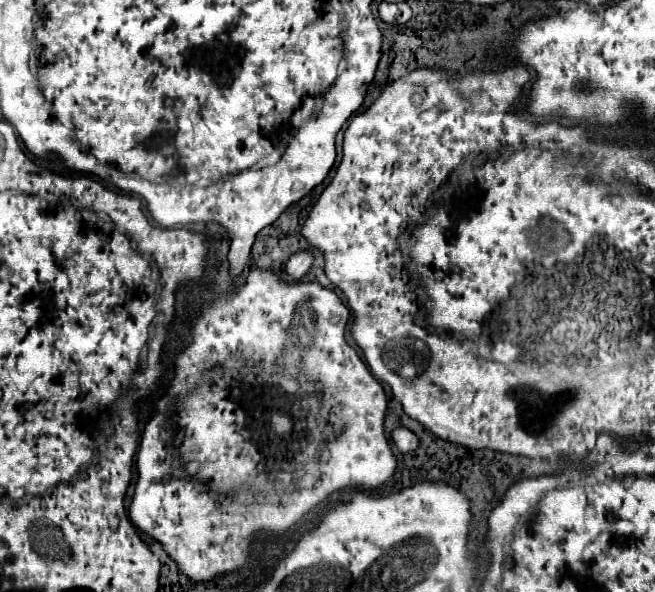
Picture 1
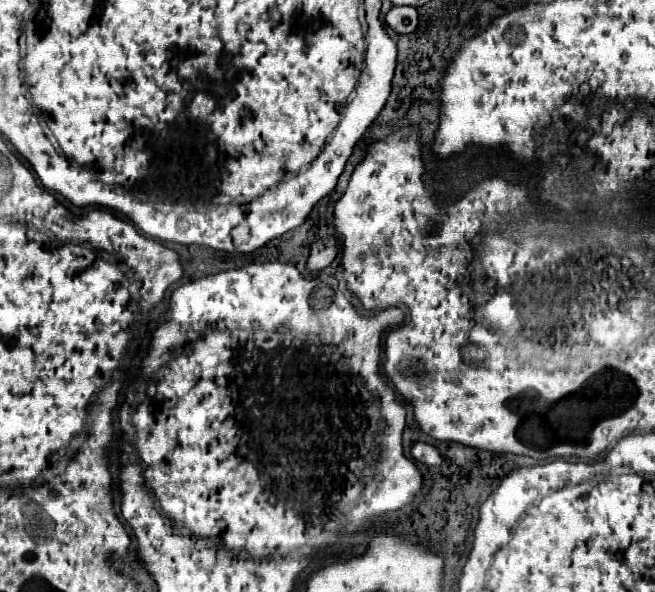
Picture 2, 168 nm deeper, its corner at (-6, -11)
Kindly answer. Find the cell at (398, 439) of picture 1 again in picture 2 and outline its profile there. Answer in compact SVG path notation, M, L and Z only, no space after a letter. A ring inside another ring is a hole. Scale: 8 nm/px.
M416 442L414 446L412 446L412 456L418 460L418 462L422 462L422 464L428 464L428 466L438 466L438 464L442 464L442 454L438 452L438 448L436 446L432 446L432 444L426 444L426 442Z

